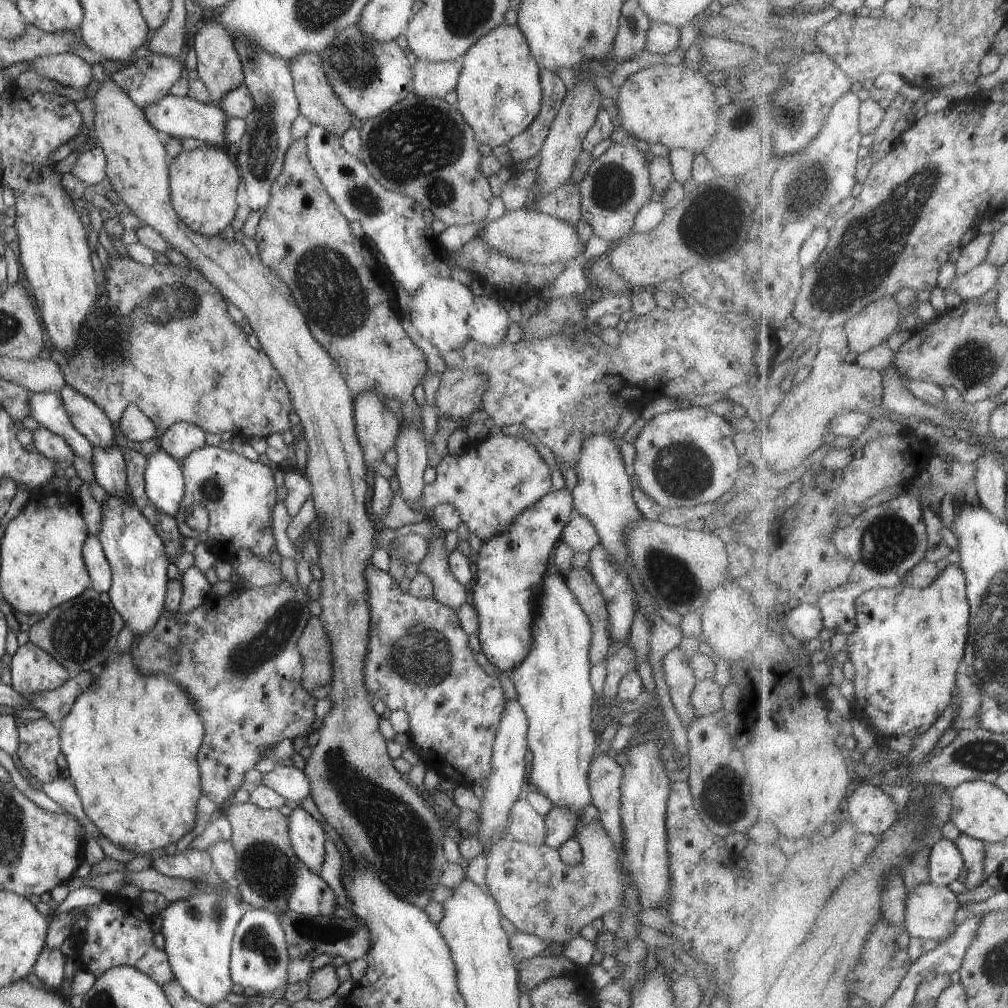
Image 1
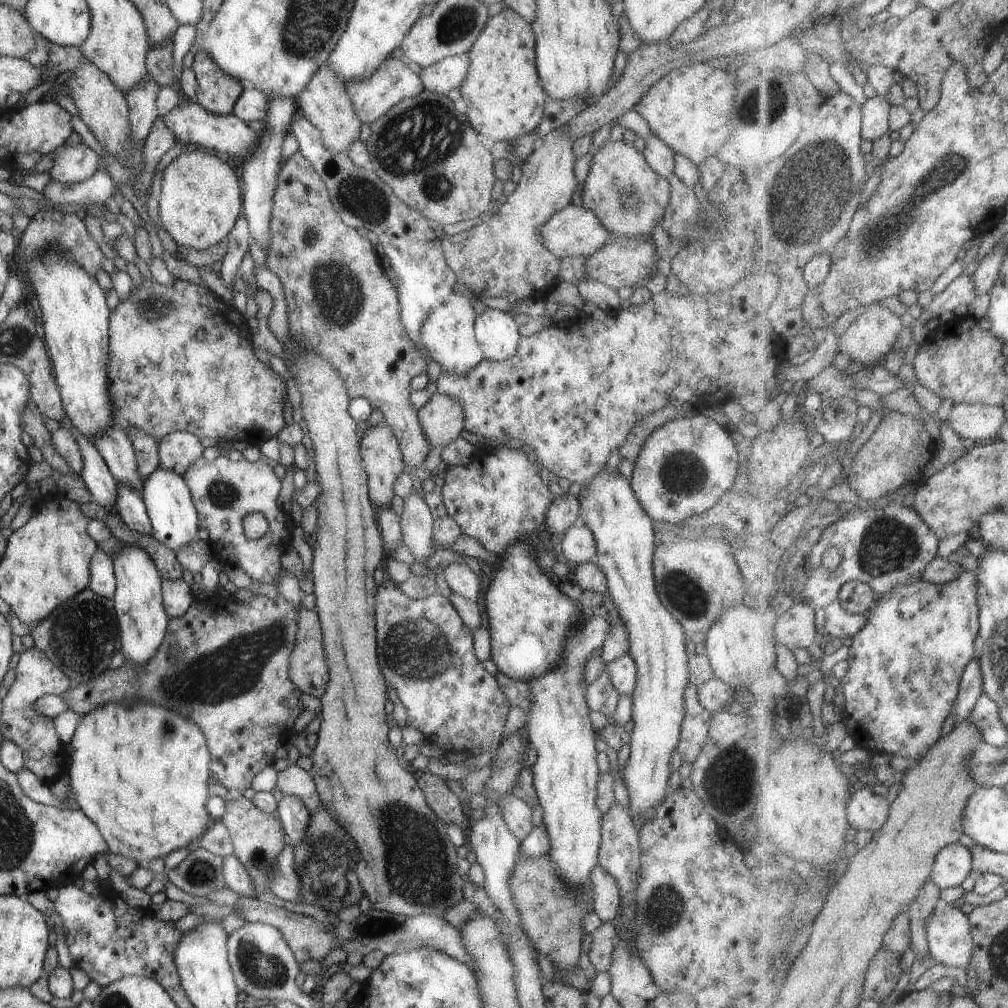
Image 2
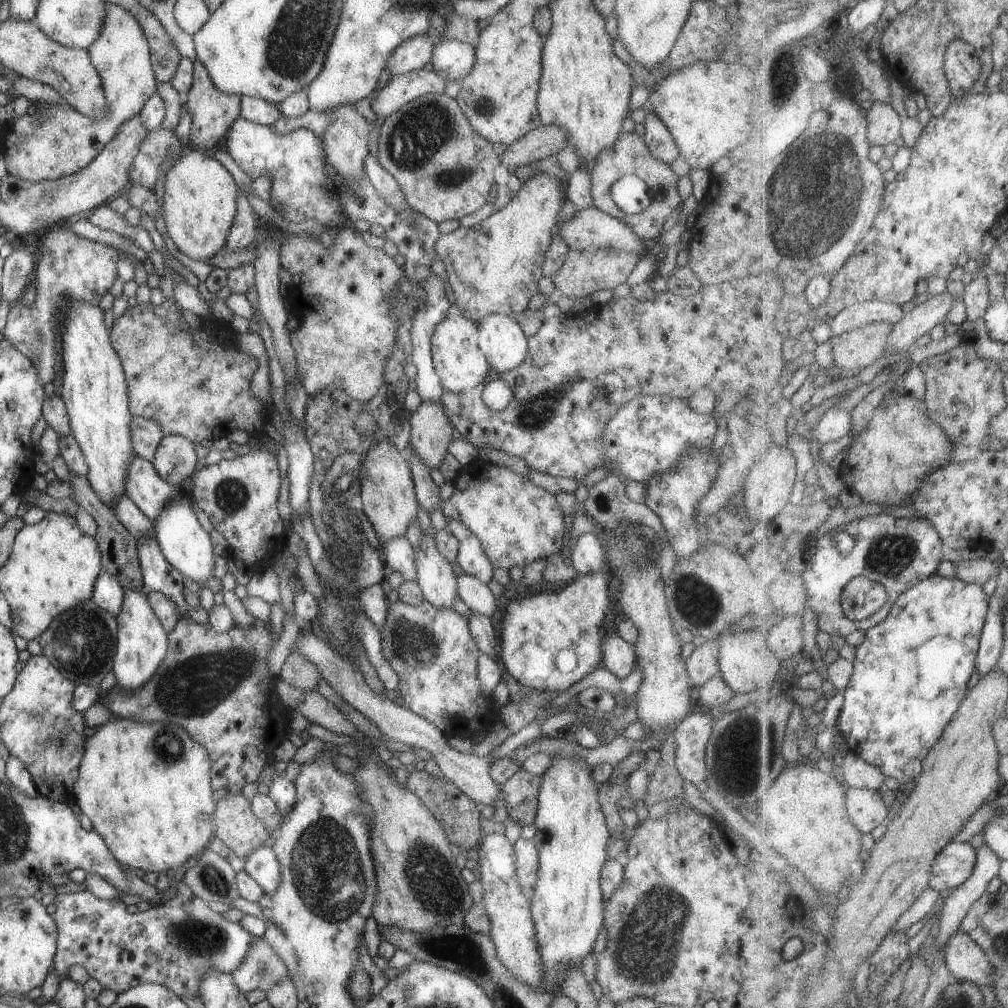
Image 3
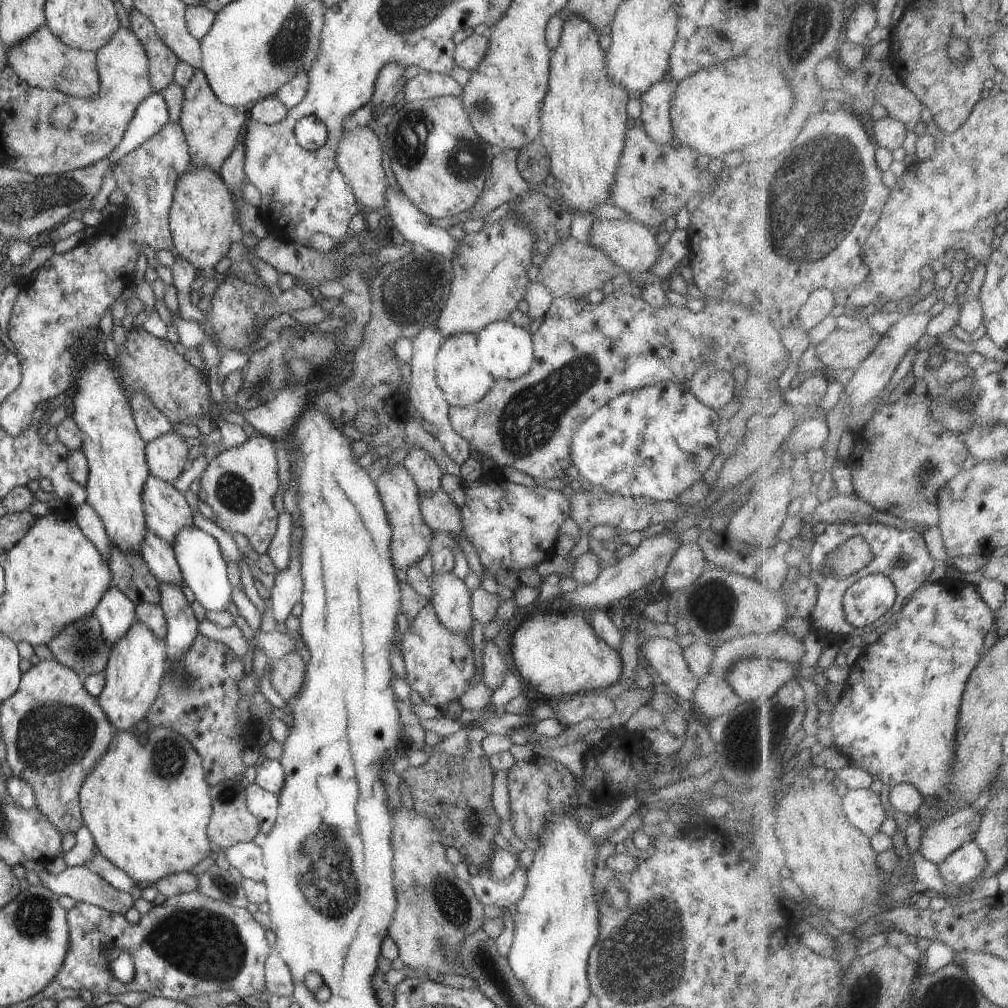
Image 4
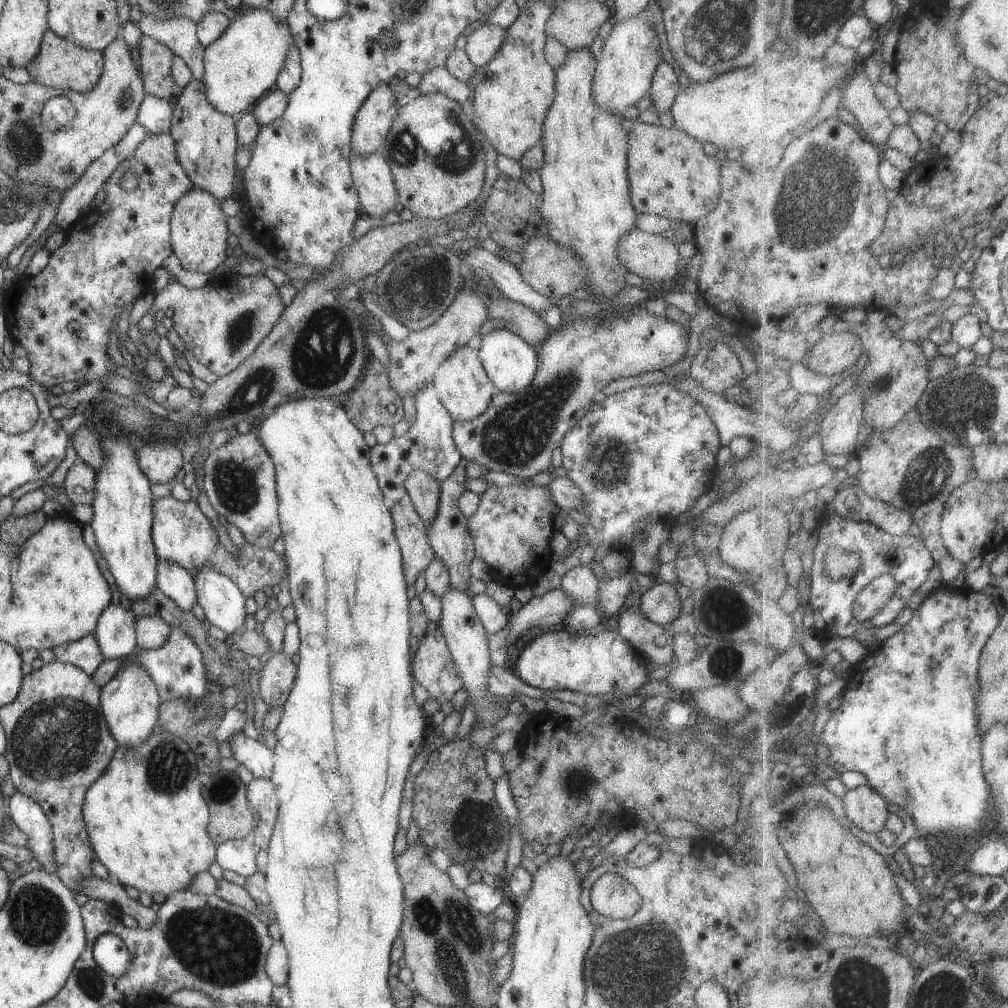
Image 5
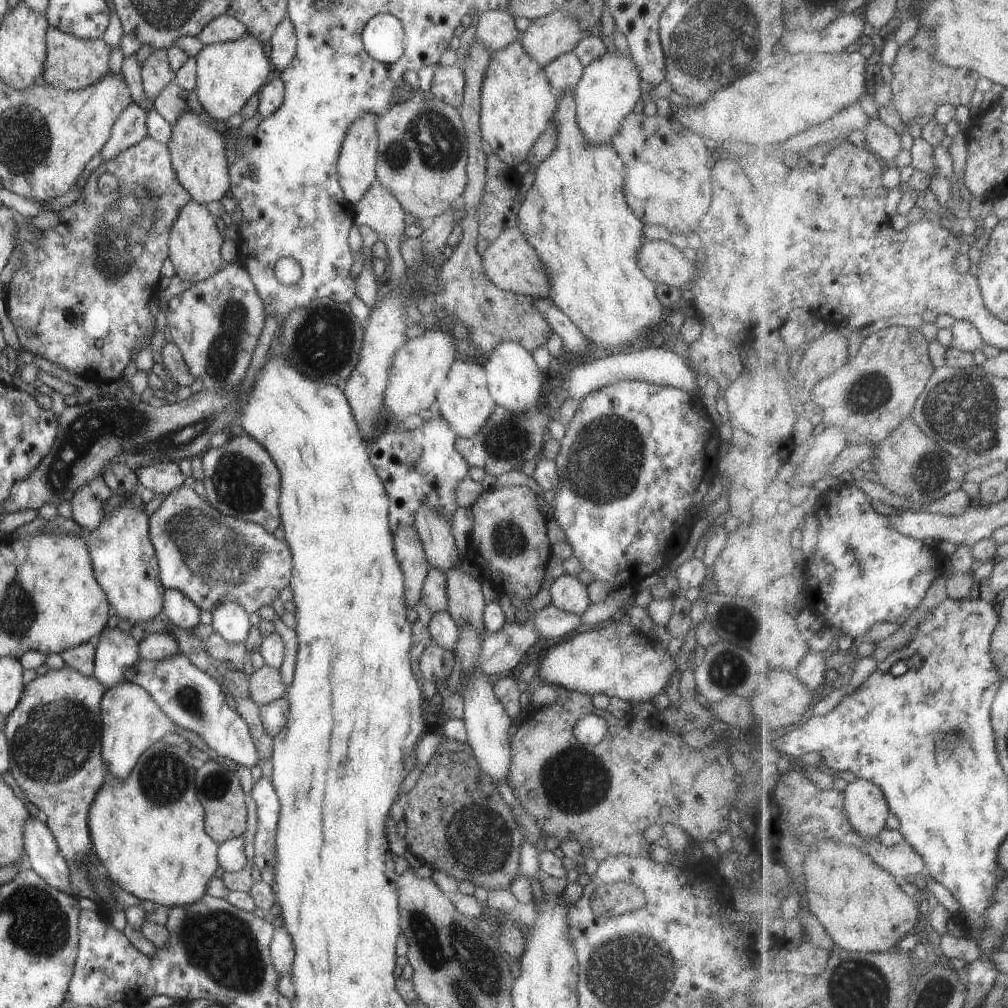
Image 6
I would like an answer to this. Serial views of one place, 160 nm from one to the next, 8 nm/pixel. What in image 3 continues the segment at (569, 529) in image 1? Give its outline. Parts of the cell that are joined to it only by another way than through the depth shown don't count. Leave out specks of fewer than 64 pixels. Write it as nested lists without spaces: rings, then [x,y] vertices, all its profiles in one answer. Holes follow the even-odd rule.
[[[584,532],[569,542],[571,566],[579,575],[604,568],[604,548],[599,533]]]

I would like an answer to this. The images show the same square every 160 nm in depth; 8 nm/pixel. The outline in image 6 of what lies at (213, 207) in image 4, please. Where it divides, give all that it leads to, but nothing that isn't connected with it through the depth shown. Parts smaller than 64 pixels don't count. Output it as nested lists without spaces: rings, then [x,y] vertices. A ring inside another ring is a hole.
[[[189,200],[179,209],[170,226],[167,239],[168,258],[172,262],[175,275],[188,280],[191,284],[211,276],[221,264],[219,248],[223,238],[215,227],[215,219],[205,205]]]

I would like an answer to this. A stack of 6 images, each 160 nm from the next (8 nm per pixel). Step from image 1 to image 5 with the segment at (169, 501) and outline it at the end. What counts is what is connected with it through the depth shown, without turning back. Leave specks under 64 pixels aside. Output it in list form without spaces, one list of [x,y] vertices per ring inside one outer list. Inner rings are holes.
[[[203,565],[192,579],[204,618],[227,635],[235,632],[246,616],[243,607],[246,598],[237,586],[209,565]]]

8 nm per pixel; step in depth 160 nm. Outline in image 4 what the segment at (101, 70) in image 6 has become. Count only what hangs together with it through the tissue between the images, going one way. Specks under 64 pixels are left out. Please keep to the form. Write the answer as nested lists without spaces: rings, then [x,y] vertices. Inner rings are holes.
[[[45,26],[36,28],[24,41],[6,50],[6,64],[29,86],[55,89],[80,99],[93,99],[98,94],[99,81],[95,51],[71,48],[55,38]]]

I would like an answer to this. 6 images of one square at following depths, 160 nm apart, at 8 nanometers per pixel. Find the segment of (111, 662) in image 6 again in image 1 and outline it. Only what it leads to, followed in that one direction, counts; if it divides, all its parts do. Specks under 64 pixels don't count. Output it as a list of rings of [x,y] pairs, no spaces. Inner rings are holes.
[[[87,533],[82,546],[83,562],[89,575],[91,586],[98,593],[107,593],[111,584],[111,569],[99,539]]]

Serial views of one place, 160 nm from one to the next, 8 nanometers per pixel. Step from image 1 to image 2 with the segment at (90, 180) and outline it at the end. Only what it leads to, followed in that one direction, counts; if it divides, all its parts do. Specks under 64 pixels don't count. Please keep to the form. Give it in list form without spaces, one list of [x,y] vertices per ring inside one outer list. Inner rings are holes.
[[[64,143],[52,153],[53,167],[48,174],[60,183],[80,183],[88,179],[97,169],[97,155],[85,145],[65,147]]]

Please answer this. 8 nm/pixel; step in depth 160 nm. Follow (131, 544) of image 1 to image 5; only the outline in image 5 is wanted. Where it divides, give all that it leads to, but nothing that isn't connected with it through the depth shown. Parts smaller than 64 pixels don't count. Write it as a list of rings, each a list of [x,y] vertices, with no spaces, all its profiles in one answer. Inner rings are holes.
[[[135,661],[121,665],[116,673],[100,686],[99,704],[111,736],[119,746],[134,747],[146,740],[156,724],[161,704],[158,690],[147,671]]]

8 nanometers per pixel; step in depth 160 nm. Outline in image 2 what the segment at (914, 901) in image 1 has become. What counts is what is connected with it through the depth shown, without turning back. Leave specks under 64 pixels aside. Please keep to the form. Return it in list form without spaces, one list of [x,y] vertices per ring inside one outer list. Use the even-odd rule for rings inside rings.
[[[944,905],[934,910],[926,926],[930,954],[935,962],[967,970],[973,956],[970,918],[955,905]]]

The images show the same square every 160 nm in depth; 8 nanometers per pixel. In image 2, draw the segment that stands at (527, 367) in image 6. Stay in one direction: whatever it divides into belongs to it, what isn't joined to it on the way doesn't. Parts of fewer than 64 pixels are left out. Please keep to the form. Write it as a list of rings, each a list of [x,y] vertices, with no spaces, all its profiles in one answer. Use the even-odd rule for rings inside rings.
[[[482,308],[474,322],[474,337],[485,359],[504,361],[517,348],[521,338],[518,324],[507,311]]]

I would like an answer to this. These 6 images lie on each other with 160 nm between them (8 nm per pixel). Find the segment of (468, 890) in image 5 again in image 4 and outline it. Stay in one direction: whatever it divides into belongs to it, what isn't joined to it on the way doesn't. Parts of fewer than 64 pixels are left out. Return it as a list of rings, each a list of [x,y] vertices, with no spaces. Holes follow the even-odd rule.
[[[518,863],[509,876],[497,881],[491,877],[472,876],[468,883],[483,905],[505,908],[514,904],[524,893],[526,870]]]

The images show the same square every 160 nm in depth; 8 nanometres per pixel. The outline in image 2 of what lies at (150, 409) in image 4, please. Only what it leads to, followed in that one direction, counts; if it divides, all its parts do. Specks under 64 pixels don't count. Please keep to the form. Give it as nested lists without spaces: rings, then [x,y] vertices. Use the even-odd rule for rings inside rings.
[[[135,429],[123,431],[129,437],[137,463],[137,472],[144,479],[158,466],[158,443],[147,433]]]

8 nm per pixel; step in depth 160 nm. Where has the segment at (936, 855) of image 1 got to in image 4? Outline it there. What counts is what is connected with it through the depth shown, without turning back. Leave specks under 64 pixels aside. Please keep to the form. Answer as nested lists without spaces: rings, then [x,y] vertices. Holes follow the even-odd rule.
[[[973,840],[950,854],[937,866],[944,883],[961,887],[979,878],[987,864],[984,850]]]

